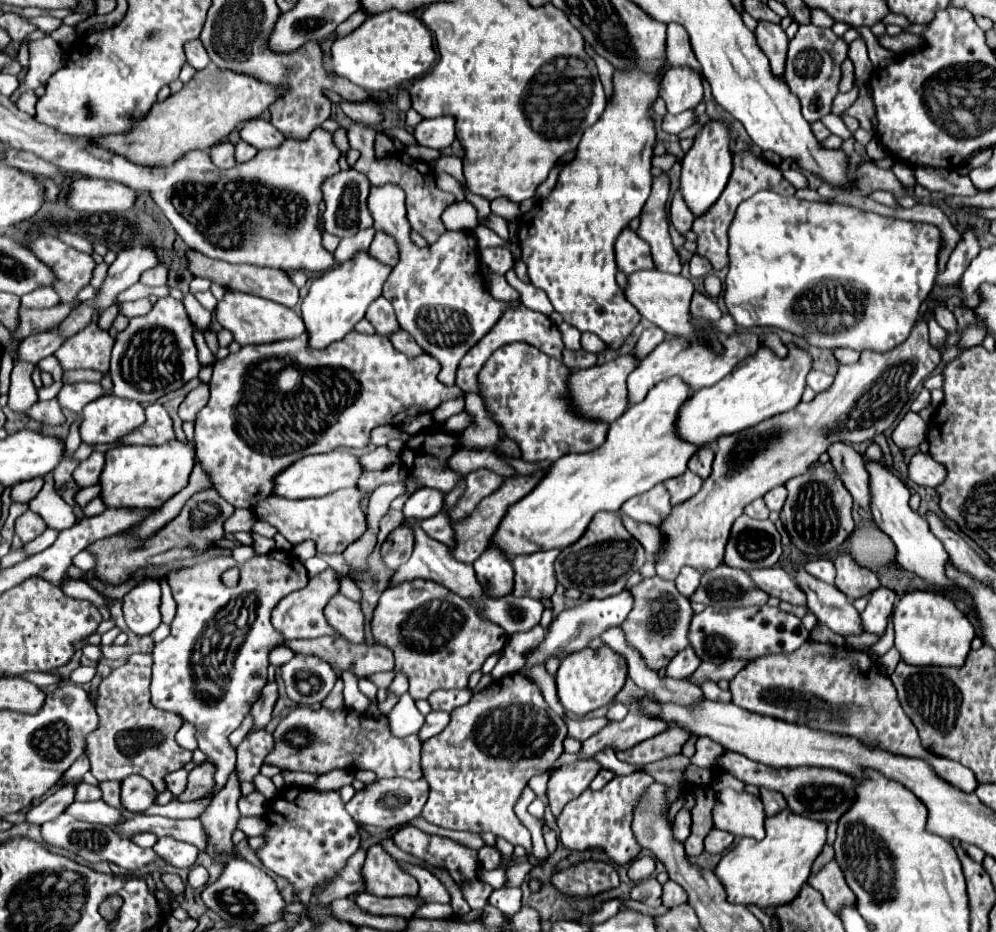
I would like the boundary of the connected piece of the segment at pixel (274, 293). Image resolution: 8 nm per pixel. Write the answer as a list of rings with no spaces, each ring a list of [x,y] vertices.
[[[189,252],[189,270],[195,276],[203,276],[203,278],[211,278],[213,282],[229,288],[229,290],[237,290],[237,292],[245,292],[245,294],[253,294],[253,296],[261,296],[261,298],[269,298],[277,304],[283,304],[287,308],[293,308],[299,300],[299,288],[293,286],[293,282],[289,280],[289,276],[281,270],[275,268],[261,268],[261,266],[247,266],[247,264],[229,264],[223,260],[213,260],[207,258],[199,252]]]

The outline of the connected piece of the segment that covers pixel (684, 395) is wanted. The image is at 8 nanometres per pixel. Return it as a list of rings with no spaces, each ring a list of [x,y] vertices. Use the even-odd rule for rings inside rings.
[[[679,378],[653,386],[641,404],[629,406],[621,418],[609,424],[607,440],[601,448],[585,454],[567,454],[553,462],[541,484],[509,508],[493,536],[493,546],[507,552],[509,558],[551,548],[563,550],[583,536],[597,512],[617,512],[629,498],[681,476],[687,470],[687,462],[701,448],[683,440],[677,432],[679,410],[691,396],[693,390]]]

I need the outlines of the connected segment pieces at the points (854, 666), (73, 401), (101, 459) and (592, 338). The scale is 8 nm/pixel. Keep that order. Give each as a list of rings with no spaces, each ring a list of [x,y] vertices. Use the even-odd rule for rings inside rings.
[[[807,640],[793,652],[769,654],[751,660],[747,668],[731,680],[729,690],[731,702],[749,712],[779,720],[793,720],[795,724],[809,724],[809,728],[825,728],[827,732],[857,736],[865,740],[865,744],[929,760],[937,774],[949,780],[949,784],[963,792],[973,792],[977,788],[977,780],[973,780],[969,768],[953,760],[933,756],[921,746],[917,728],[903,712],[893,682],[879,672],[877,664],[865,652],[843,652],[843,648]]]
[[[91,382],[63,384],[57,394],[57,402],[61,408],[67,408],[67,410],[79,414],[83,410],[83,406],[89,404],[89,400],[97,400],[97,396],[103,396],[103,394],[105,394],[105,390],[99,384],[91,384]]]
[[[93,452],[85,462],[81,462],[77,466],[77,470],[73,472],[73,478],[81,488],[83,486],[93,486],[93,484],[99,482],[103,466],[105,466],[105,454],[103,452]]]
[[[589,332],[583,334],[583,338],[581,338],[581,346],[583,346],[585,350],[589,350],[589,352],[595,352],[595,354],[607,348],[595,334],[589,334]]]

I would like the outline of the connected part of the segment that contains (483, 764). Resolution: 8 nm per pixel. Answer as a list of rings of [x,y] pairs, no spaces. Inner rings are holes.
[[[517,672],[501,680],[495,680],[483,692],[473,694],[469,704],[453,710],[451,722],[441,734],[423,742],[421,768],[423,776],[431,786],[431,794],[421,816],[431,824],[449,830],[467,830],[477,834],[493,832],[495,836],[505,838],[513,846],[523,846],[527,854],[531,854],[531,834],[515,816],[513,806],[523,794],[527,782],[537,774],[549,772],[553,762],[563,754],[565,736],[565,722],[547,706],[547,702],[541,696],[541,690],[527,676]]]

